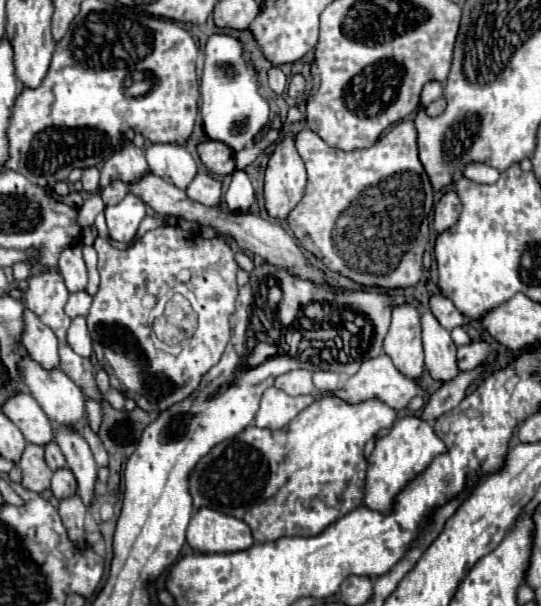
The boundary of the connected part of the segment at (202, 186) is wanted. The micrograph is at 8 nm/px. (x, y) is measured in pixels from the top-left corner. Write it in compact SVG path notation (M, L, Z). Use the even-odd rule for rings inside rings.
M198 173L186 193L192 201L200 201L202 205L216 207L222 203L222 183L210 173Z

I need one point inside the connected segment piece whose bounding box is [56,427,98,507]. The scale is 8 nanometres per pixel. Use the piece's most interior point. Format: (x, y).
(79, 457)

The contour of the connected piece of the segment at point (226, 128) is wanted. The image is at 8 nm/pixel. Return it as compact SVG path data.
M212 33L204 49L204 71L202 71L202 105L200 113L204 119L204 131L210 139L230 145L234 151L246 147L270 121L270 105L258 93L258 71L244 59L244 41L228 33Z

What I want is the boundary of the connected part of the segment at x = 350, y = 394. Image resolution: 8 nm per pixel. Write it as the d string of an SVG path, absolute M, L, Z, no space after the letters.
M382 353L382 355L374 357L374 359L364 361L362 367L360 367L360 371L358 371L356 375L352 375L352 377L346 381L346 385L344 385L342 389L332 391L332 395L340 397L340 399L344 399L344 401L348 401L348 403L360 403L360 401L378 397L378 399L384 401L386 405L390 405L390 407L402 411L402 409L408 407L408 403L410 403L412 397L418 397L418 395L422 397L422 395L424 395L424 387L422 387L422 381L412 381L412 379L404 377L404 373L400 373L400 371L394 367L392 359L390 359L386 353Z

